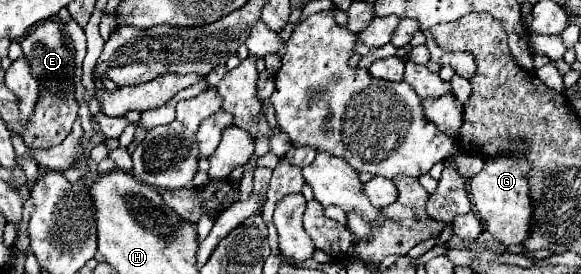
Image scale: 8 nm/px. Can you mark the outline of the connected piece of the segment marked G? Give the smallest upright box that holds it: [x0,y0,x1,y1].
[469,158,531,246]

